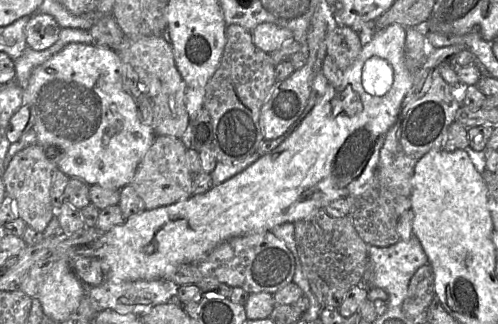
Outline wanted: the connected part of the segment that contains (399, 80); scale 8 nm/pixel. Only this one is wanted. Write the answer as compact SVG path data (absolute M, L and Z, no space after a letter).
M395 23L383 28L382 30L377 30L371 41L368 44L363 45L357 59L347 69L342 71L340 84L336 86L329 84L326 93L313 107L311 112L302 121L299 127L274 150L268 154L260 156L258 160L256 160L242 172L236 174L219 185L212 186L211 189L204 194L193 194L190 198L169 206L163 206L152 210L146 209L143 212L126 219L123 224L112 228L108 232L105 232L95 243L96 258L98 258L102 264L103 271L105 273L105 280L107 279L113 282L169 280L175 273L178 266L197 262L198 260L205 258L219 244L233 237L271 231L274 227L287 222L295 223L298 220L308 217L313 212L323 209L331 201L342 197L348 197L362 191L362 189L364 189L376 178L376 168L379 161L380 149L384 143L388 131L397 121L402 107L402 102L413 84L414 73L407 68L405 63L404 48L406 29L407 28L403 25Z

